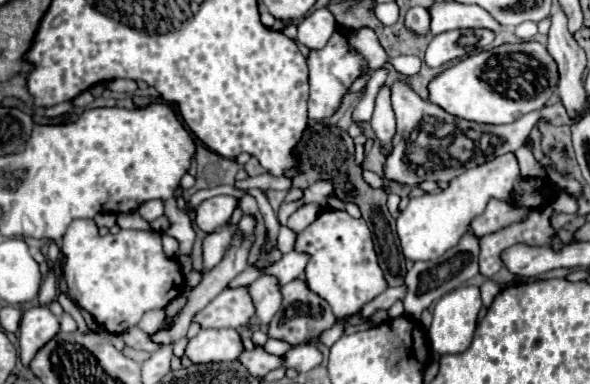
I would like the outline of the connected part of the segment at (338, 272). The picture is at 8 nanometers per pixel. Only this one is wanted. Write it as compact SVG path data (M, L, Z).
M322 210L318 220L298 234L296 250L312 256L306 266L306 282L332 306L338 318L358 314L362 306L372 302L388 288L366 222L362 218L352 218L348 212Z

